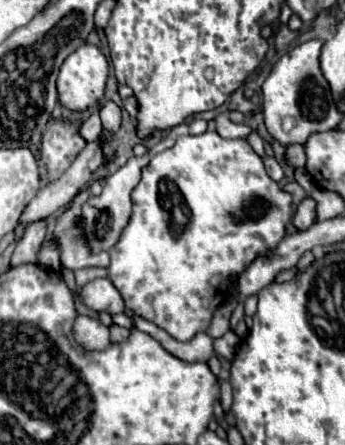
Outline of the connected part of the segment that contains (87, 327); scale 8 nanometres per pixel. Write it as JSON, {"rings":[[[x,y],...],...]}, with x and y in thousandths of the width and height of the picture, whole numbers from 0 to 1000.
{"rings":[[[226,708],[214,726],[214,757],[238,780],[272,789],[296,789],[325,771],[319,739],[296,730],[284,717],[267,717],[255,708]]]}

